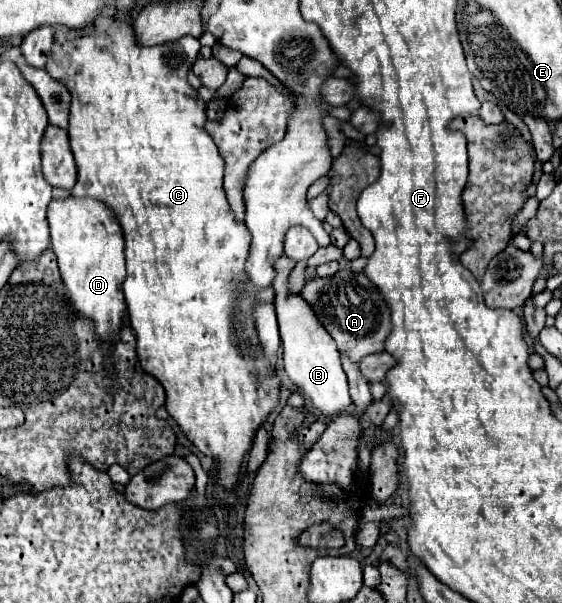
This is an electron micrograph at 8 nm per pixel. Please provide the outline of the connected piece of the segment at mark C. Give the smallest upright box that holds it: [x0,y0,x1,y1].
[49,19,279,489]

